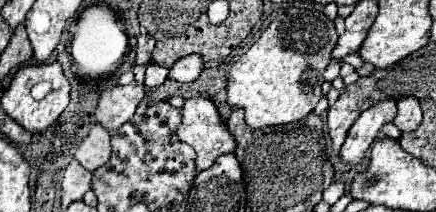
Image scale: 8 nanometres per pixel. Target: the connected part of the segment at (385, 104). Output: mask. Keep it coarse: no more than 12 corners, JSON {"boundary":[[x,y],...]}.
{"boundary":[[396,101],[368,107],[350,127],[340,157],[362,163],[376,133],[396,115]]}

